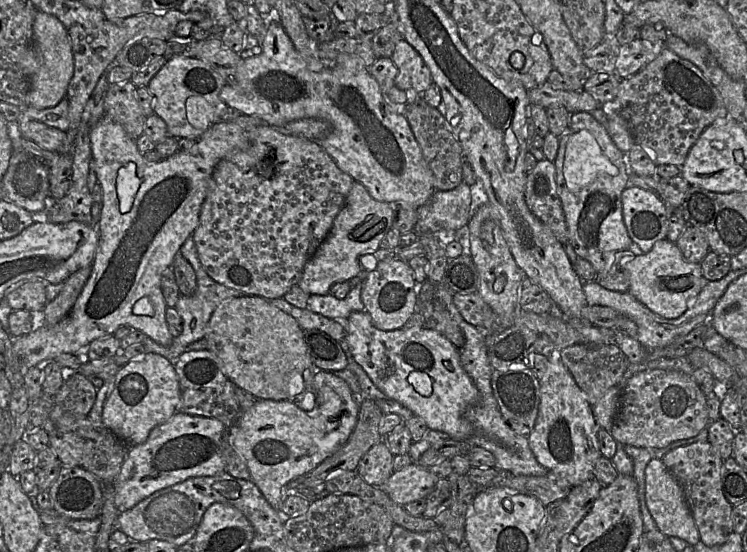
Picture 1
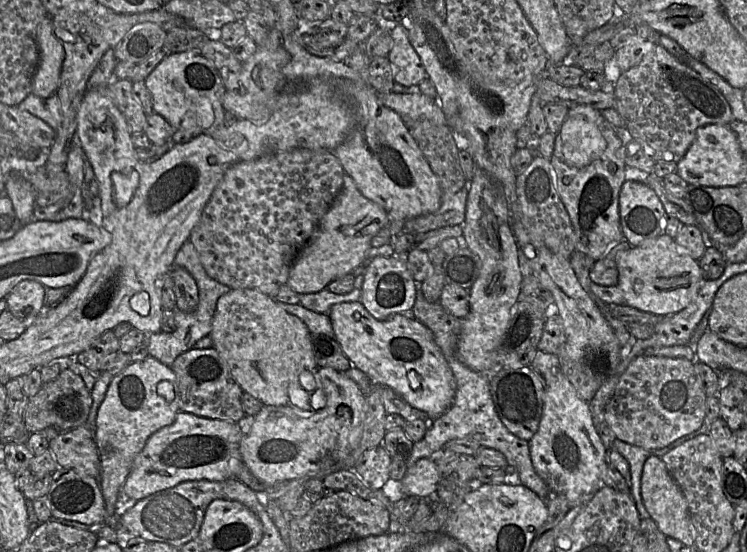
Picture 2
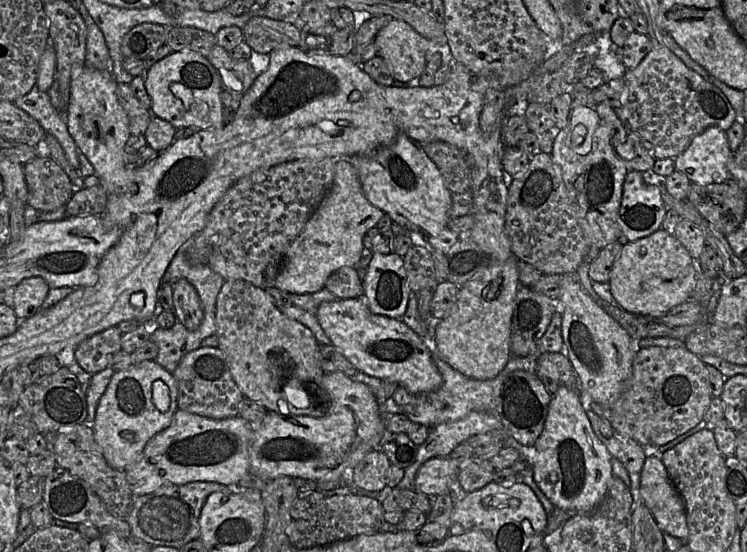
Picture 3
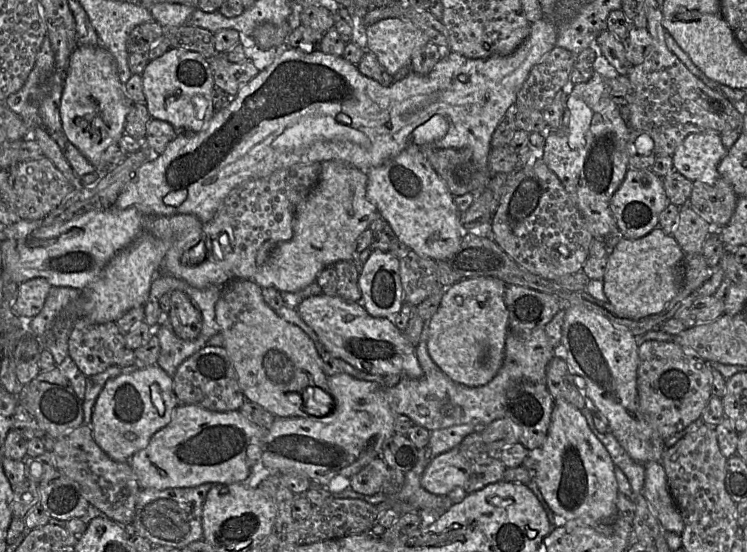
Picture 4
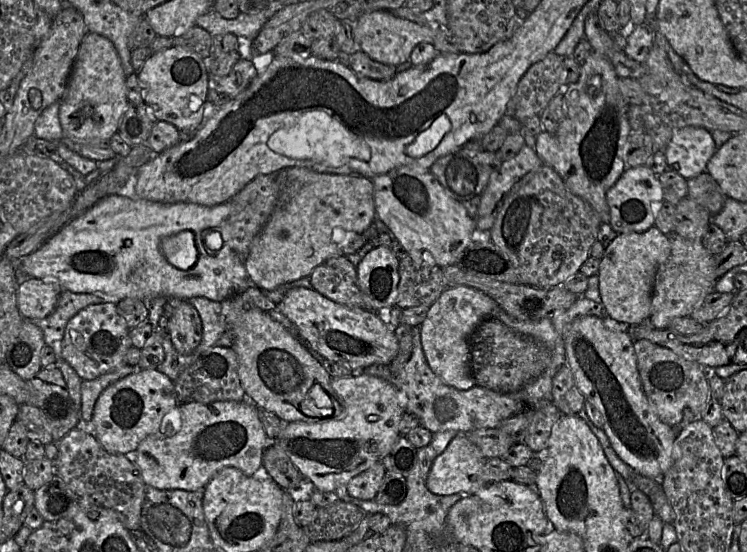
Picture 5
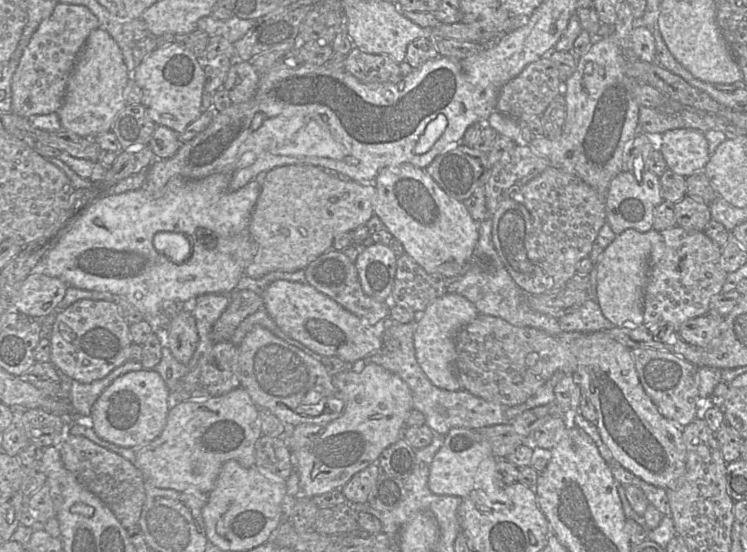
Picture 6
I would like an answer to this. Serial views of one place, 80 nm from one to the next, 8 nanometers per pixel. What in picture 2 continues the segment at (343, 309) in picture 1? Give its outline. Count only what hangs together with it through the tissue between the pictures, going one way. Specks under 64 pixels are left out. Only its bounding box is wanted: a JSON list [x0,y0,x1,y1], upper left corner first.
[300,274,364,314]

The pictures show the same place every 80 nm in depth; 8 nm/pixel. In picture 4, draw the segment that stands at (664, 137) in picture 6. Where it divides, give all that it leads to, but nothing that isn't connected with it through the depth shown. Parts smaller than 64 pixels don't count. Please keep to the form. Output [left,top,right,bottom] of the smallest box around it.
[672,130,727,184]

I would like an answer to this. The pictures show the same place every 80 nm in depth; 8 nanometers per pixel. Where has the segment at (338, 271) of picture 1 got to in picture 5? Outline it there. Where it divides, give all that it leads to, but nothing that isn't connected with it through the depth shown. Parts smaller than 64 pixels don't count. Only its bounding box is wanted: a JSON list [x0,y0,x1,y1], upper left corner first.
[245,168,376,290]

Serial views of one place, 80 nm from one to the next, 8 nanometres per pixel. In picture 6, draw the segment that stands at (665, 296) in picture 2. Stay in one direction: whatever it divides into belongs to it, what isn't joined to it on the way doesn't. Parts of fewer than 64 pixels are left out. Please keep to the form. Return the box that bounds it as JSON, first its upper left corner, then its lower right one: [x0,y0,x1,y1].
[597,229,661,327]

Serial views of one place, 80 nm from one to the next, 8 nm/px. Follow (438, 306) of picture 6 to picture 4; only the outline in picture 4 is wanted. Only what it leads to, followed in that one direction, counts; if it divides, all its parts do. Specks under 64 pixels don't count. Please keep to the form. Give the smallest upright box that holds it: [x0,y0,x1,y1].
[428,277,508,387]

